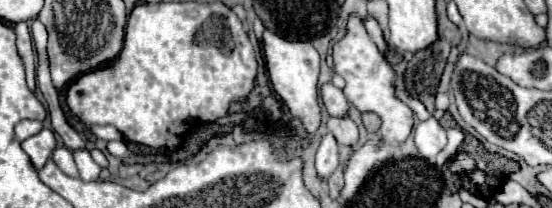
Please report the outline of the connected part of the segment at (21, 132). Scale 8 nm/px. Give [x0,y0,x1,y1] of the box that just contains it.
[16,119,42,141]

